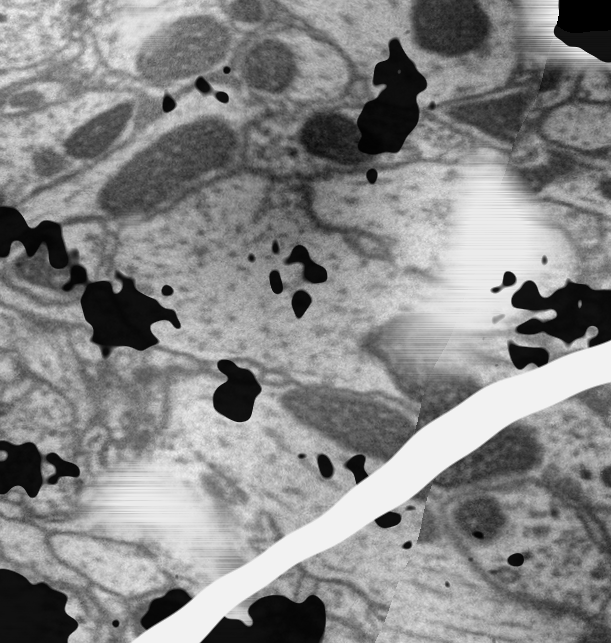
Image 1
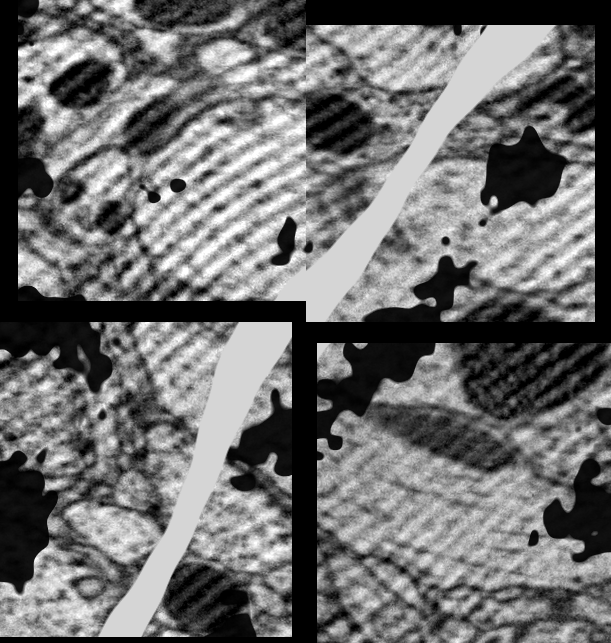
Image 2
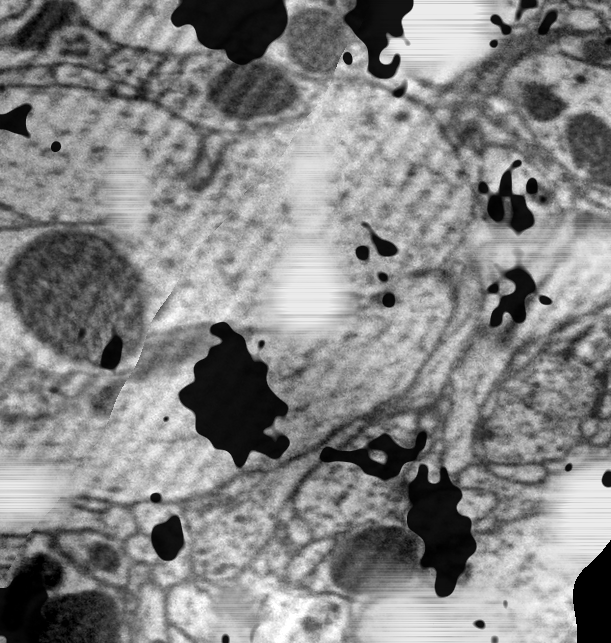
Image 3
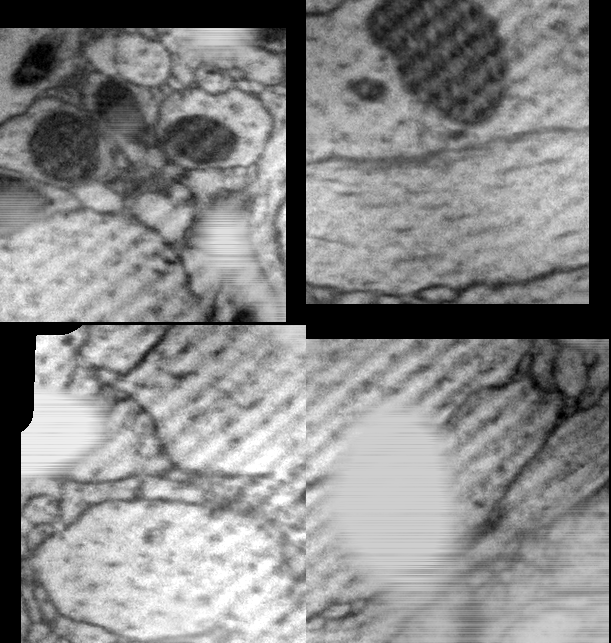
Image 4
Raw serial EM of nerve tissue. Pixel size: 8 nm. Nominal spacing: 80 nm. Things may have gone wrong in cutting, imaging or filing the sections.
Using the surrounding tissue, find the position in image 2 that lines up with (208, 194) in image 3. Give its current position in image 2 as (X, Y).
(386, 246)

